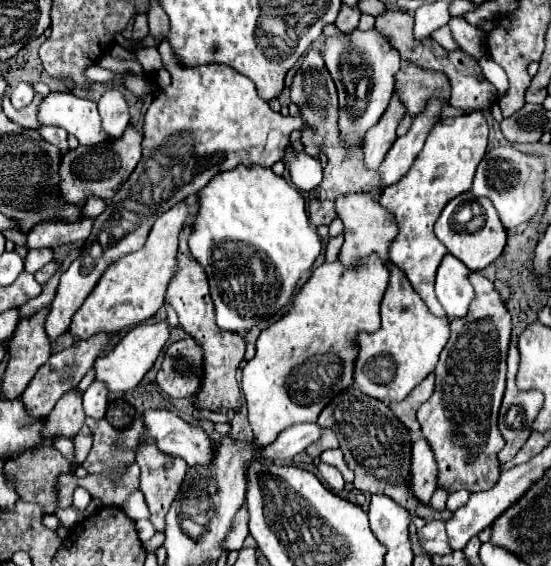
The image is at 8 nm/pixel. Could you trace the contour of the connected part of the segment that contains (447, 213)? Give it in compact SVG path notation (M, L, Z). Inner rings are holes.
M463 192L455 196L447 206L443 208L439 220L435 222L435 236L447 246L447 250L457 256L467 268L471 270L483 270L493 260L499 258L499 254L505 248L507 232L497 216L495 206L489 198L477 198L471 192Z

